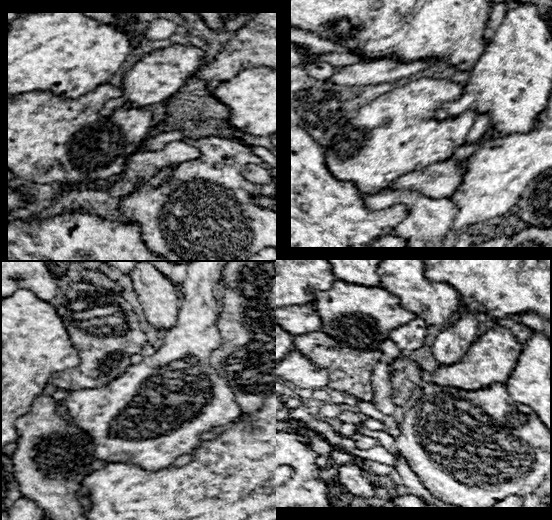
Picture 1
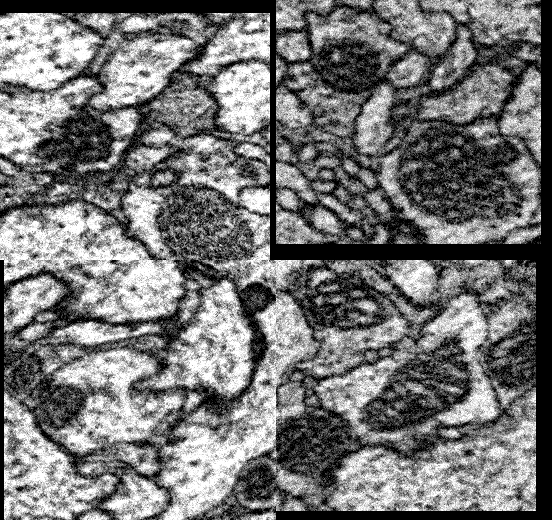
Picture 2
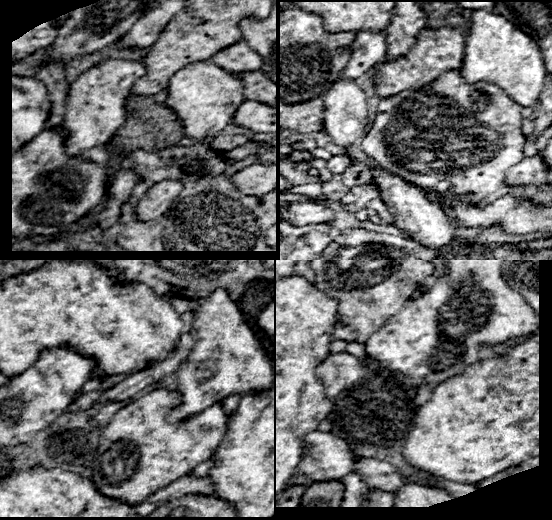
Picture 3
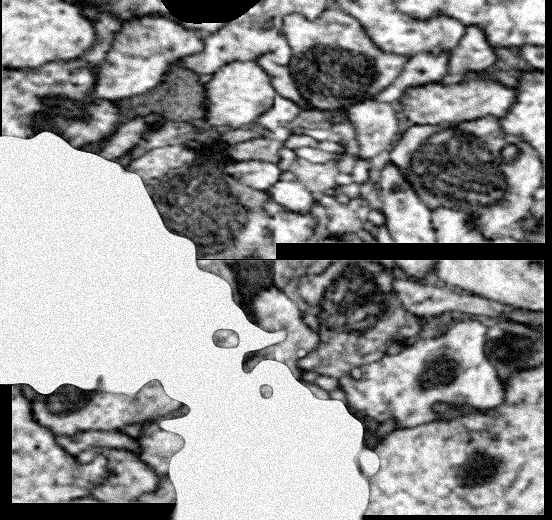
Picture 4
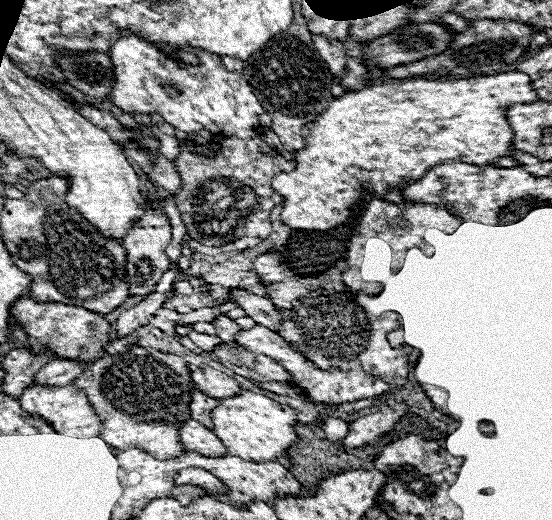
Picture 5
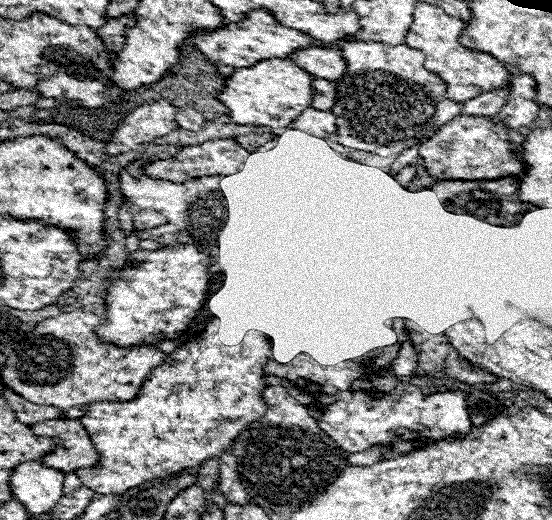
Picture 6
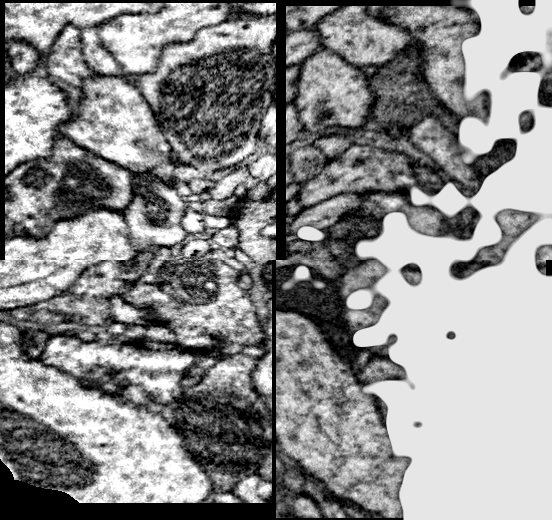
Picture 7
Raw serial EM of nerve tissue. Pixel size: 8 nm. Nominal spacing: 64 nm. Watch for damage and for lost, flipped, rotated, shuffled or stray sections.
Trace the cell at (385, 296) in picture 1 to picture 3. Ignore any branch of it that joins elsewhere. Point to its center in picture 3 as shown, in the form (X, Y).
(295, 59)

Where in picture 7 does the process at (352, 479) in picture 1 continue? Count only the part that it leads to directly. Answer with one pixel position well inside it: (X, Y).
(320, 217)

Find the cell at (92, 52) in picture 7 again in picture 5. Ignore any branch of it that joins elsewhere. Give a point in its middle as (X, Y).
(57, 372)

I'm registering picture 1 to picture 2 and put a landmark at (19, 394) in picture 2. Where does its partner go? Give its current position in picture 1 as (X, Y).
(309, 131)

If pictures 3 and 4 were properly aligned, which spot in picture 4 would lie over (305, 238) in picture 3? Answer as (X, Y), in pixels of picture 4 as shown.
(299, 224)

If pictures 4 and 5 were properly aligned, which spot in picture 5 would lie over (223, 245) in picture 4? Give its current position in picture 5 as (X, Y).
(321, 286)

